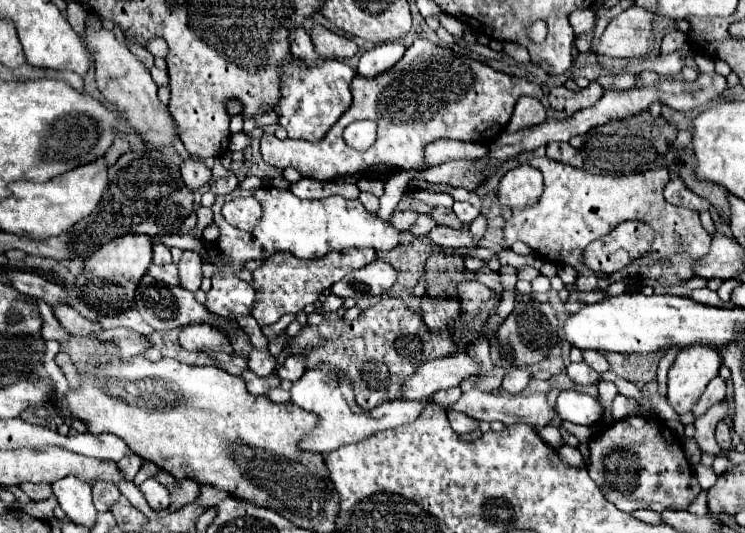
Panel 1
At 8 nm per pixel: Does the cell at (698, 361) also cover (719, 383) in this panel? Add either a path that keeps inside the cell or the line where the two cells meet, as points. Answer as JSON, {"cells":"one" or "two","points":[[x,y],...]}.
{"cells":"two","points":[[691,412],[694,405],[700,400],[702,393],[706,390],[708,383],[719,375]]}

